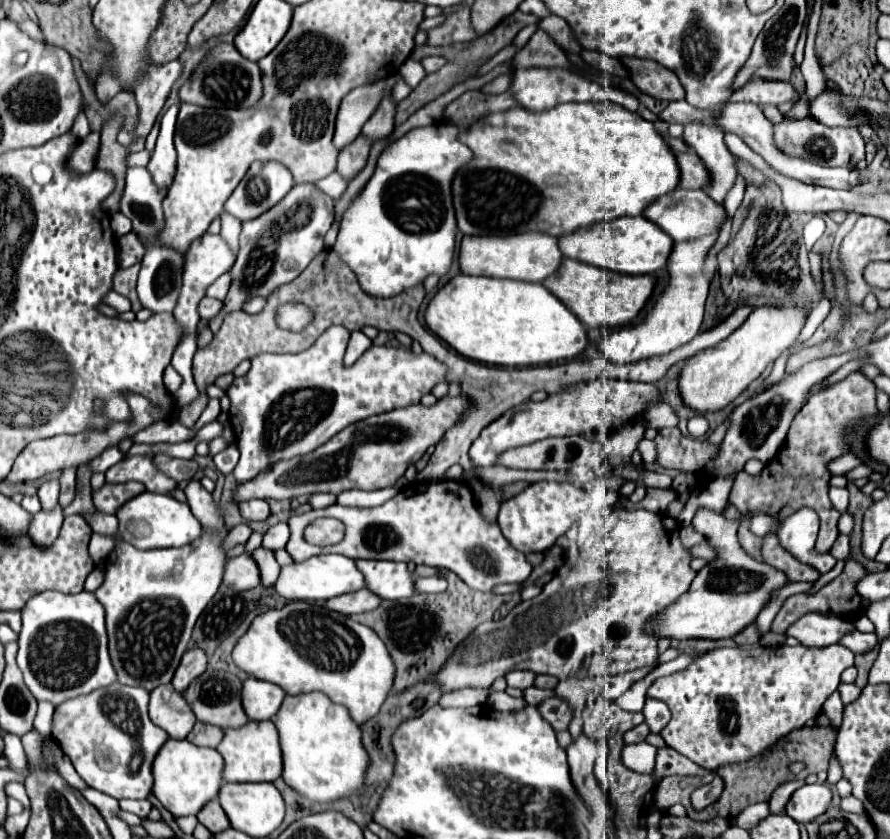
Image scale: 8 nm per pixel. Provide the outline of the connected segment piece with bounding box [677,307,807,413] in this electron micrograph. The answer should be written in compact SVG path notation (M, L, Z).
M759 307L751 311L745 323L733 331L725 341L711 349L705 349L685 361L679 375L679 395L683 403L697 411L709 413L727 407L737 395L741 395L751 381L755 381L769 363L773 363L799 335L807 315L803 309L773 309Z

